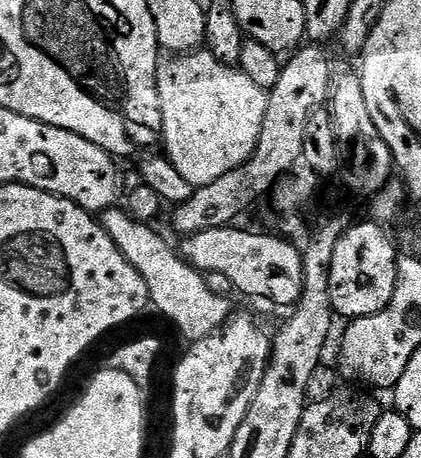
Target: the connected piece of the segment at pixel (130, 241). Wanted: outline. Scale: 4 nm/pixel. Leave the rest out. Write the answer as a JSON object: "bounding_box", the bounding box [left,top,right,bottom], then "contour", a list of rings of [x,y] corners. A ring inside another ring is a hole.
{"bounding_box":[98,207,233,343],"contour":[[[124,207],[104,210],[98,217],[100,226],[114,239],[118,251],[142,275],[148,288],[148,300],[151,308],[157,309],[168,321],[176,324],[176,329],[189,342],[195,343],[216,332],[233,316],[232,301],[222,295],[214,295],[206,287],[206,279],[200,270],[188,264],[179,252],[168,246],[164,237],[159,237],[147,221],[139,221]]]}

